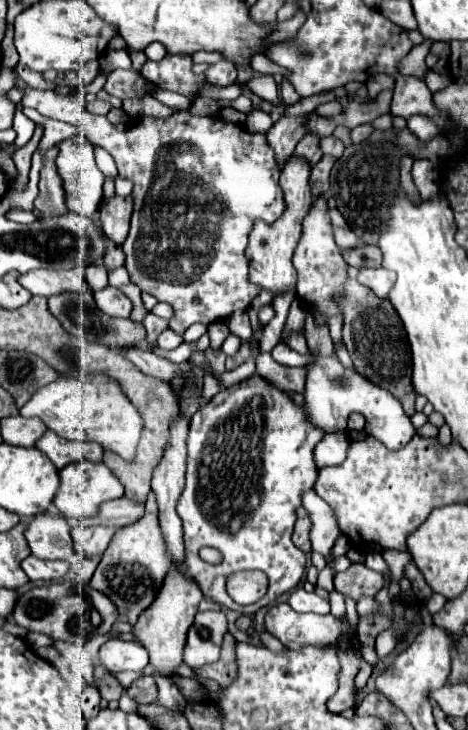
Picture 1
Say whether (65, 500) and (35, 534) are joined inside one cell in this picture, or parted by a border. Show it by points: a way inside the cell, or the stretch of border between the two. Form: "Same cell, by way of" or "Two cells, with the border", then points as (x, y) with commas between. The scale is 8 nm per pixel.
Two cells, with the border (56, 513), (59, 513), (61, 514), (61, 516), (64, 516), (66, 518), (68, 524), (70, 525), (72, 535)

